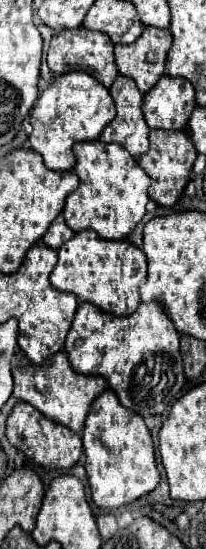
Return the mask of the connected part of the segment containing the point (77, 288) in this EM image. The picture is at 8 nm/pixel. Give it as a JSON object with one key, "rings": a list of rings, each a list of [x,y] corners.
{"rings":[[[95,231],[75,233],[59,247],[59,261],[51,273],[57,291],[73,293],[79,301],[89,301],[111,315],[131,315],[139,305],[139,285],[147,275],[143,251],[129,241],[103,241]]]}

